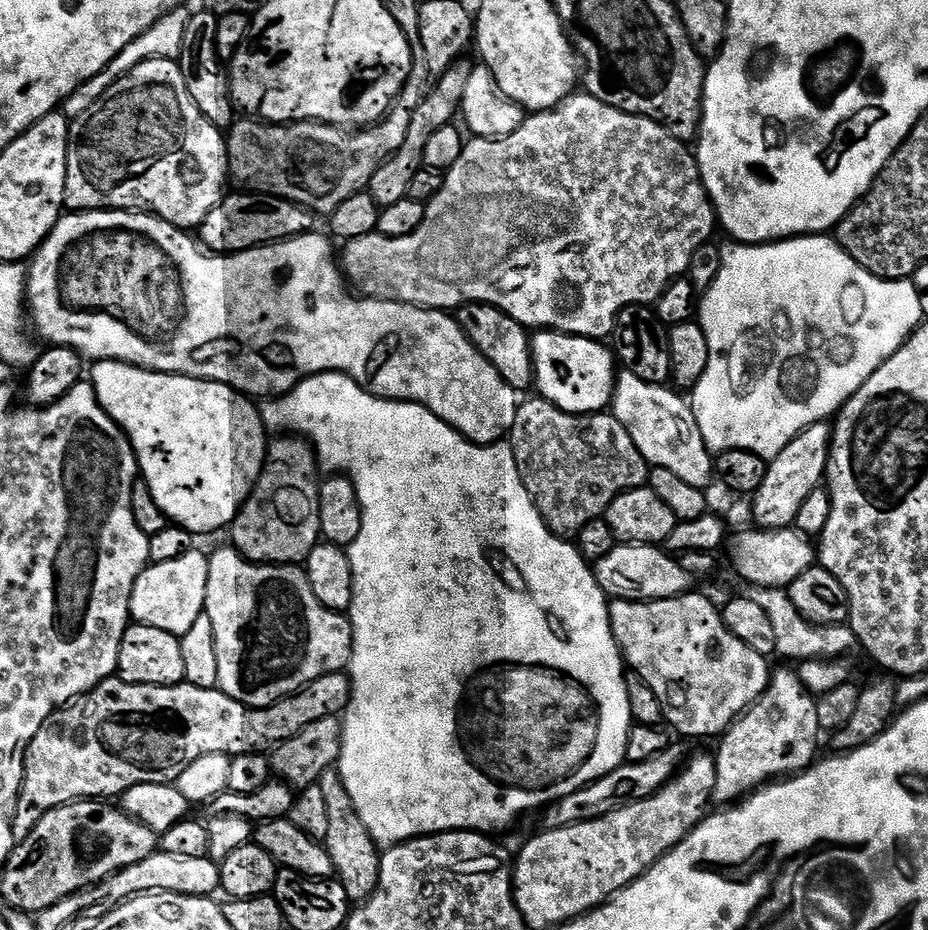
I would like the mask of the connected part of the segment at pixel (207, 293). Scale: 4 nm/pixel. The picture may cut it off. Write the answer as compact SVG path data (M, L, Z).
M110 208L107 210L72 210L67 214L61 215L59 222L56 223L50 231L48 231L48 236L43 242L40 243L39 248L36 249L34 255L31 257L30 267L28 268L28 286L26 289L26 304L30 309L30 324L34 329L34 332L34 327L36 327L37 333L35 332L35 335L37 337L40 335L42 339L48 340L44 342L47 342L52 346L73 348L75 352L80 353L81 357L88 359L89 356L89 361L121 360L122 362L133 364L139 368L149 368L151 372L172 372L175 376L193 376L199 380L222 382L223 384L230 385L232 388L236 389L237 392L244 393L244 395L249 398L257 398L256 396L260 396L259 398L275 398L283 396L285 392L295 388L296 385L300 383L302 374L315 374L317 372L341 372L343 376L349 376L351 380L353 380L356 384L361 384L366 391L371 392L374 396L381 396L384 400L402 400L409 404L420 404L424 408L429 408L429 410L431 410L432 413L439 418L439 420L446 422L452 427L453 430L455 430L455 432L461 432L462 435L472 441L473 444L494 444L503 441L505 437L511 433L512 427L514 426L514 418L516 417L516 409L518 407L518 394L500 377L498 370L494 370L494 366L490 366L490 362L486 362L486 358L482 358L482 354L476 347L473 346L470 342L470 338L466 338L466 334L458 326L455 315L448 313L447 316L447 314L444 313L447 311L437 310L435 307L419 308L413 304L400 303L397 300L361 298L356 294L351 296L351 294L344 289L344 286L346 287L346 280L342 275L341 265L338 263L335 255L332 257L333 241L329 239L327 235L325 235L326 237L319 236L318 233L319 231L316 230L305 232L303 236L293 236L290 240L281 240L275 244L266 244L259 248L252 248L249 252L238 252L235 254L209 254L207 251L201 250L198 247L197 241L193 239L193 237L193 241L190 237L188 237L191 235L189 235L185 229L175 228L175 226L173 226L170 222L166 222L162 218L158 218L157 216L153 216L146 212L133 212L123 208Z

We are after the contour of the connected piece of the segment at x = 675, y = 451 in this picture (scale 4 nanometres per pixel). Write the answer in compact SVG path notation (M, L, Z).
M624 370L617 375L610 410L625 426L638 450L642 450L642 458L646 458L652 468L665 468L678 474L682 482L707 489L708 479L711 481L714 476L714 456L703 440L691 403L679 395L683 396L671 387L642 382L642 378Z

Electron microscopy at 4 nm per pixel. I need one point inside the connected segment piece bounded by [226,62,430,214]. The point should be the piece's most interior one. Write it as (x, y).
(317, 165)

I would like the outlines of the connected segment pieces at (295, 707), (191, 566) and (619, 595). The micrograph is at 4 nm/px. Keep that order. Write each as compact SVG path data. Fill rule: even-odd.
M331 672L313 684L305 684L299 692L275 700L264 708L251 708L221 692L219 687L199 688L190 683L170 686L128 684L109 678L95 688L76 697L71 704L57 708L34 734L24 752L24 781L12 829L17 842L25 840L34 826L50 810L85 798L120 798L131 787L142 783L172 784L198 758L206 754L226 757L271 750L284 740L294 738L298 730L306 730L310 722L327 716L339 717L350 702L352 681L344 672Z
M189 550L178 558L170 558L170 562L149 563L144 573L134 582L134 590L130 598L130 616L137 624L154 626L158 630L166 630L166 634L185 636L198 622L198 618L204 615L204 603L206 602L206 582L210 578L208 569L208 556L205 553Z
M617 543L609 553L595 561L594 571L604 595L612 600L665 600L684 595L694 584L675 555L650 544Z

